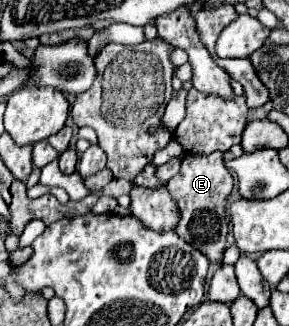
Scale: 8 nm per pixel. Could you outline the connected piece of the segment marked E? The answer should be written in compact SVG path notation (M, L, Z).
M216 152L208 156L186 154L180 164L180 172L174 178L170 178L166 186L180 208L180 222L176 224L174 232L182 240L192 244L198 252L202 252L212 264L222 262L222 254L226 248L226 236L228 236L226 200L232 192L232 182L234 180L222 162L222 154Z

